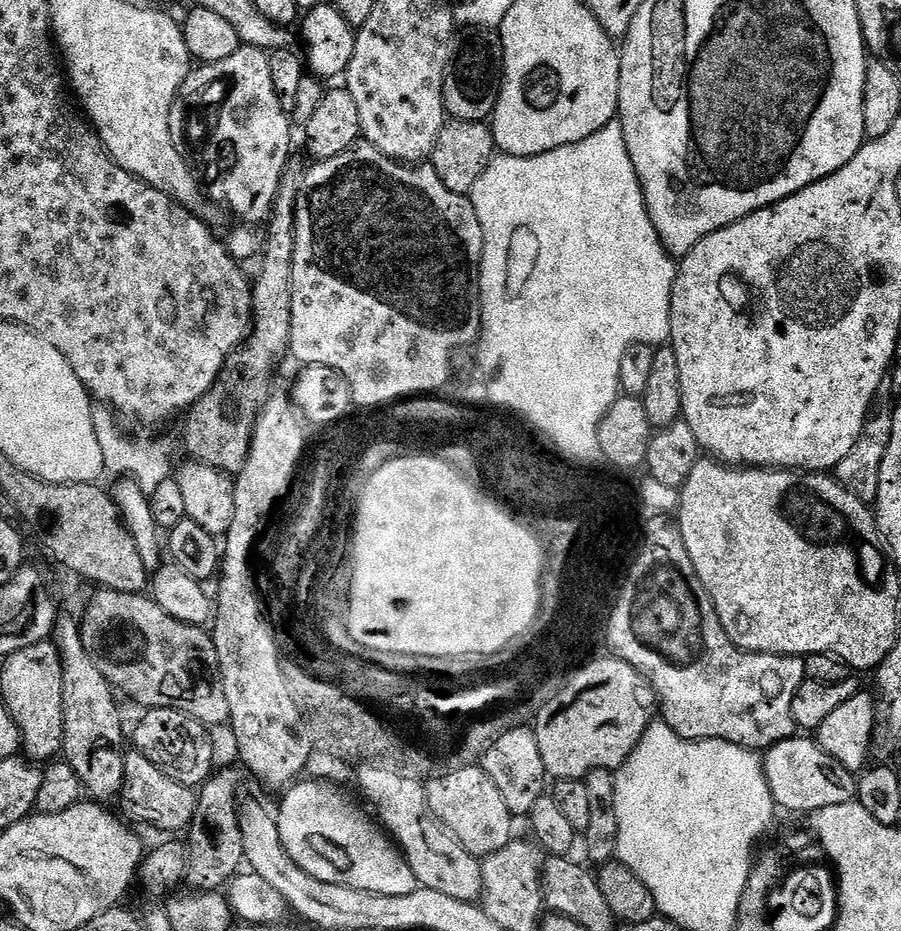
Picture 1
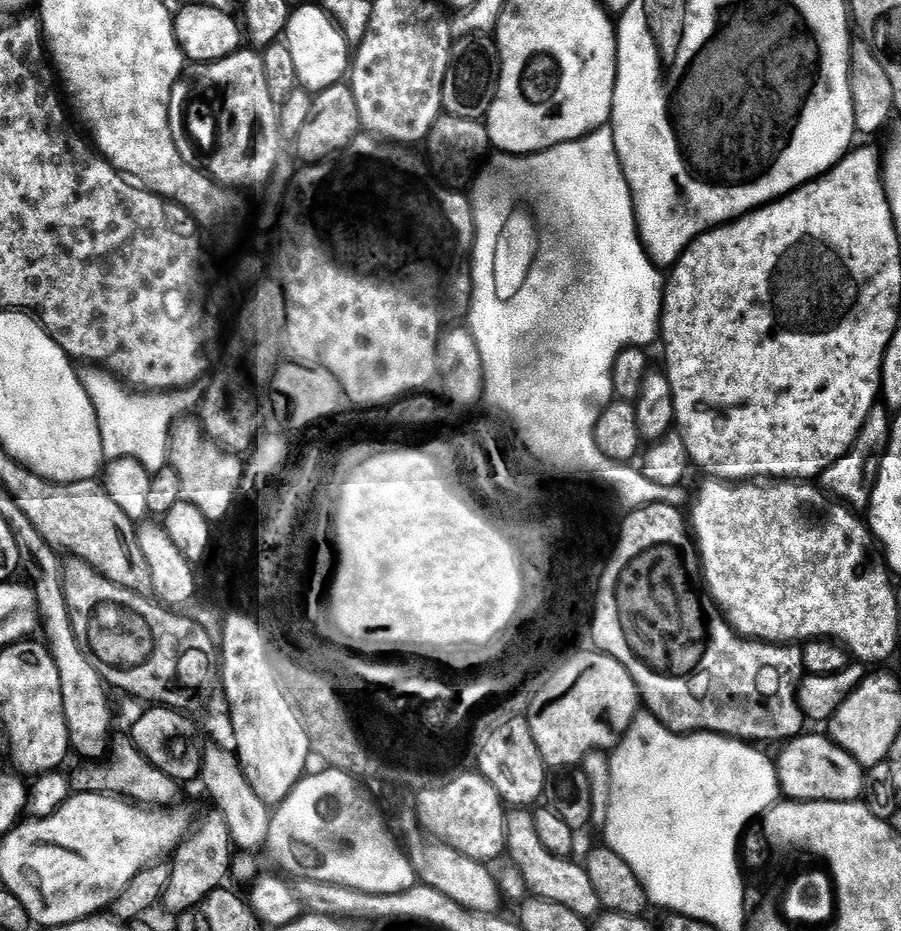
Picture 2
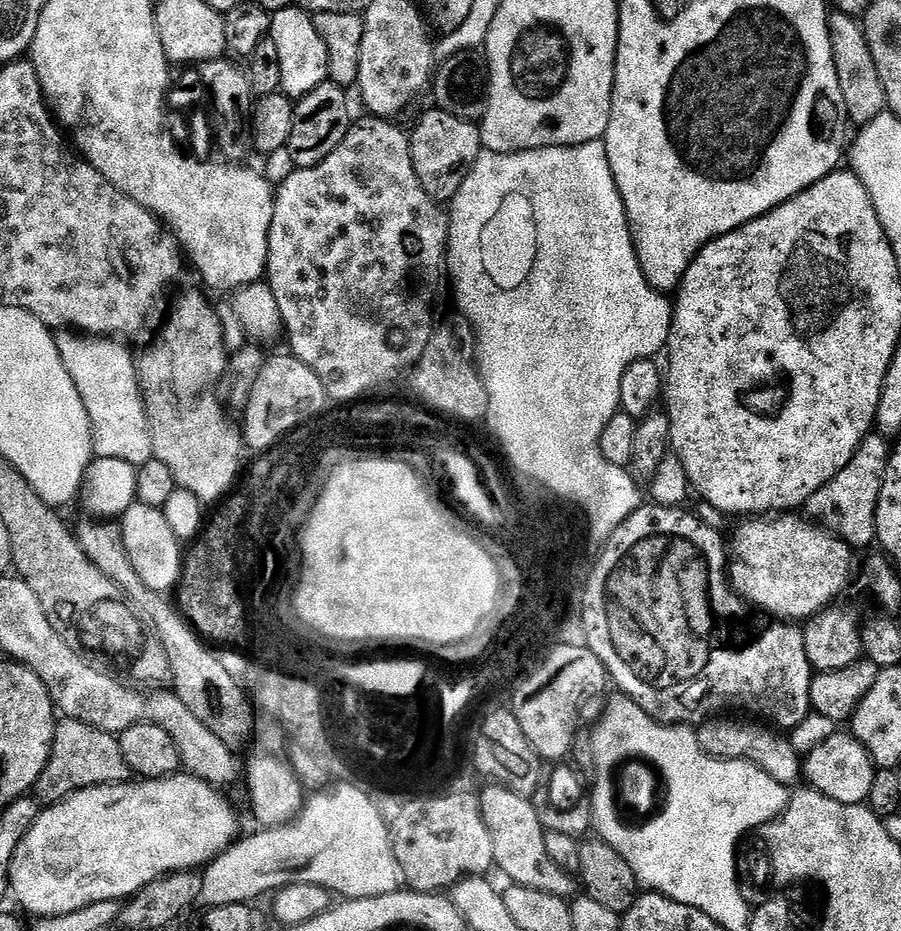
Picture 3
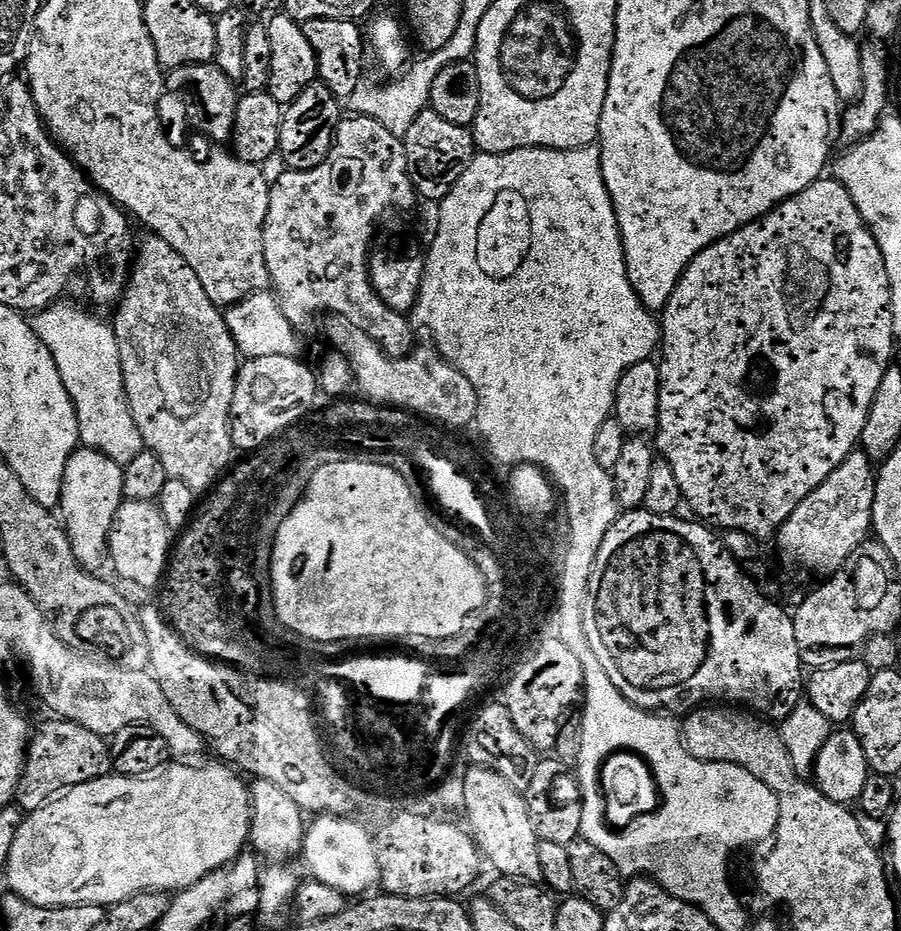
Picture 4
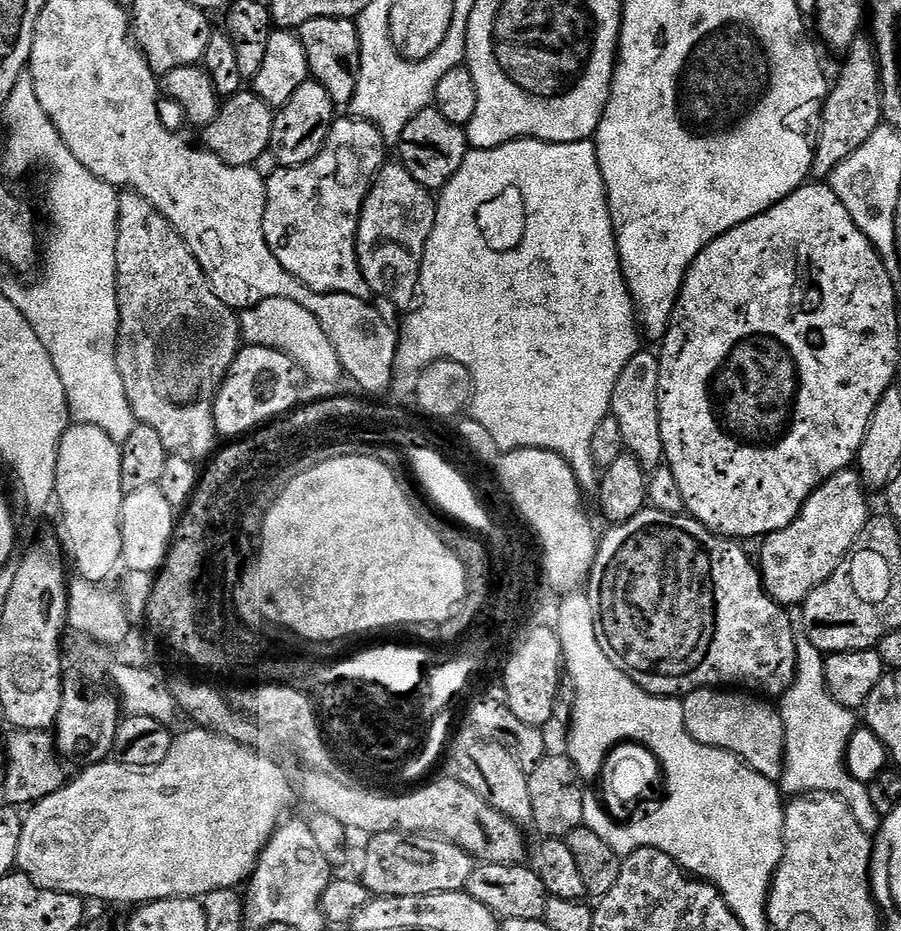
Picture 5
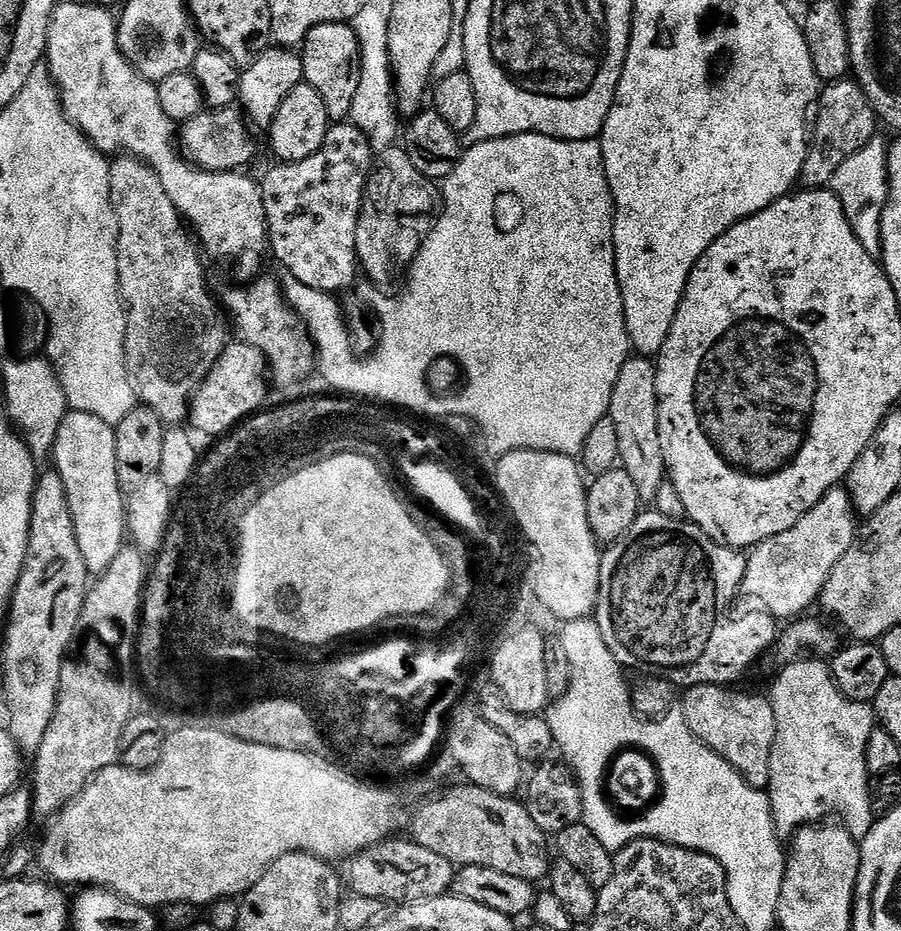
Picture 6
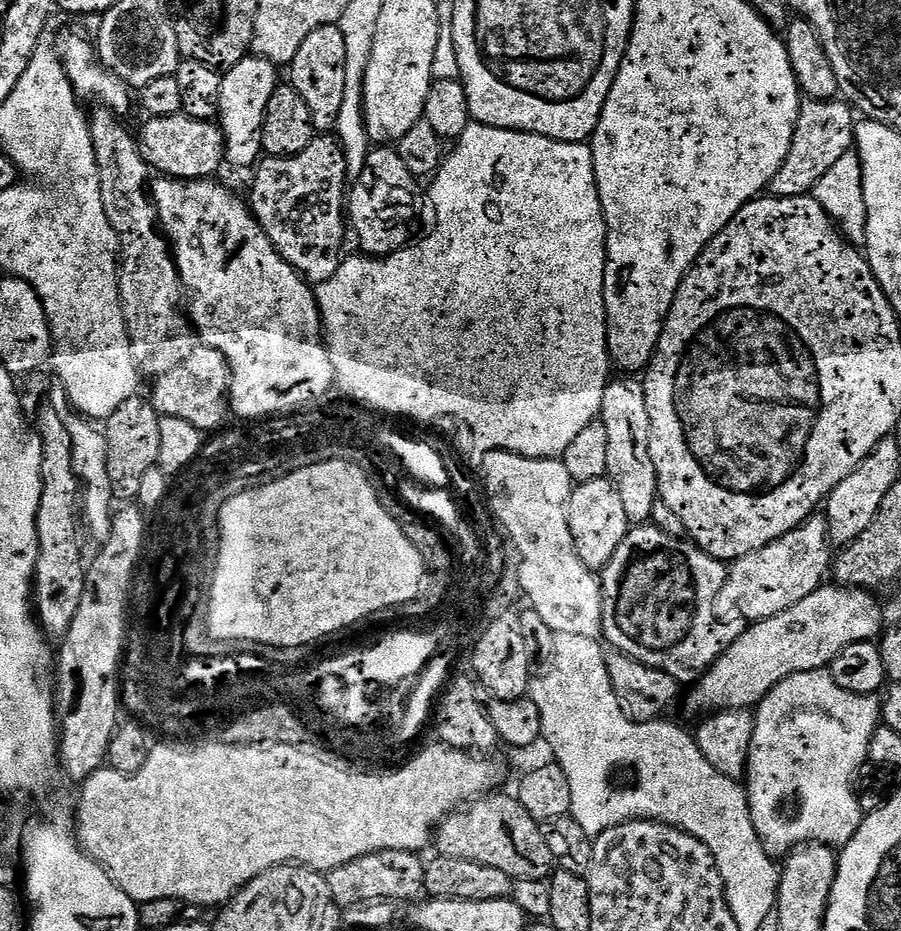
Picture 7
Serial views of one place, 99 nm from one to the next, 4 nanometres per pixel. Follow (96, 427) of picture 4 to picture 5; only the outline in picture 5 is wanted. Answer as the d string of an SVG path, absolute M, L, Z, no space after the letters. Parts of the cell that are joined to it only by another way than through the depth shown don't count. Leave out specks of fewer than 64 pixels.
M25 74L18 78L14 90L10 90L10 98L2 106L2 112L4 112L4 128L8 131L8 137L4 140L4 168L9 172L7 175L9 177L24 176L27 172L34 171L35 168L45 168L48 171L48 193L44 196L44 204L48 207L48 220L52 223L53 230L56 231L49 234L48 244L46 240L46 247L42 252L44 273L41 274L40 280L34 281L33 284L19 284L18 281L12 280L5 288L2 288L2 294L10 302L14 302L14 306L18 306L20 313L30 322L34 334L38 334L42 346L46 346L46 354L50 354L50 358L54 362L54 370L58 370L58 378L62 378L62 390L66 390L69 417L77 424L98 426L116 444L123 446L126 438L130 438L130 434L136 428L138 421L136 415L130 410L130 402L126 398L126 386L122 386L122 374L118 374L118 362L116 361L116 339L120 329L120 311L118 310L118 294L116 293L116 239L118 238L120 192L112 185L102 182L102 178L90 174L90 170L86 170L86 166L82 166L82 162L78 162L78 158L74 158L74 154L70 154L70 146L66 146L66 142L62 142L62 134L58 134L54 122L50 122L50 114L46 114L46 110L42 110L42 102L38 102L38 94L34 91L32 75Z

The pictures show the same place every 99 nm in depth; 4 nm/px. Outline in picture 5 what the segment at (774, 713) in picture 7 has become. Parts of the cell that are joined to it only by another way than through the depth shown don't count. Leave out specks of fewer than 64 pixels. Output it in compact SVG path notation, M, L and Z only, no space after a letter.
M802 630L797 631L796 634L796 677L779 701L778 711L784 723L784 773L778 781L779 787L792 798L799 798L805 794L838 796L848 803L848 809L852 811L858 826L862 826L864 832L869 834L879 832L882 818L878 810L874 810L874 802L870 802L868 785L855 780L849 774L848 765L844 762L848 743L858 727L857 713L851 708L834 702L834 698L828 693L828 687L824 681L824 656L814 646L814 642L806 638Z

